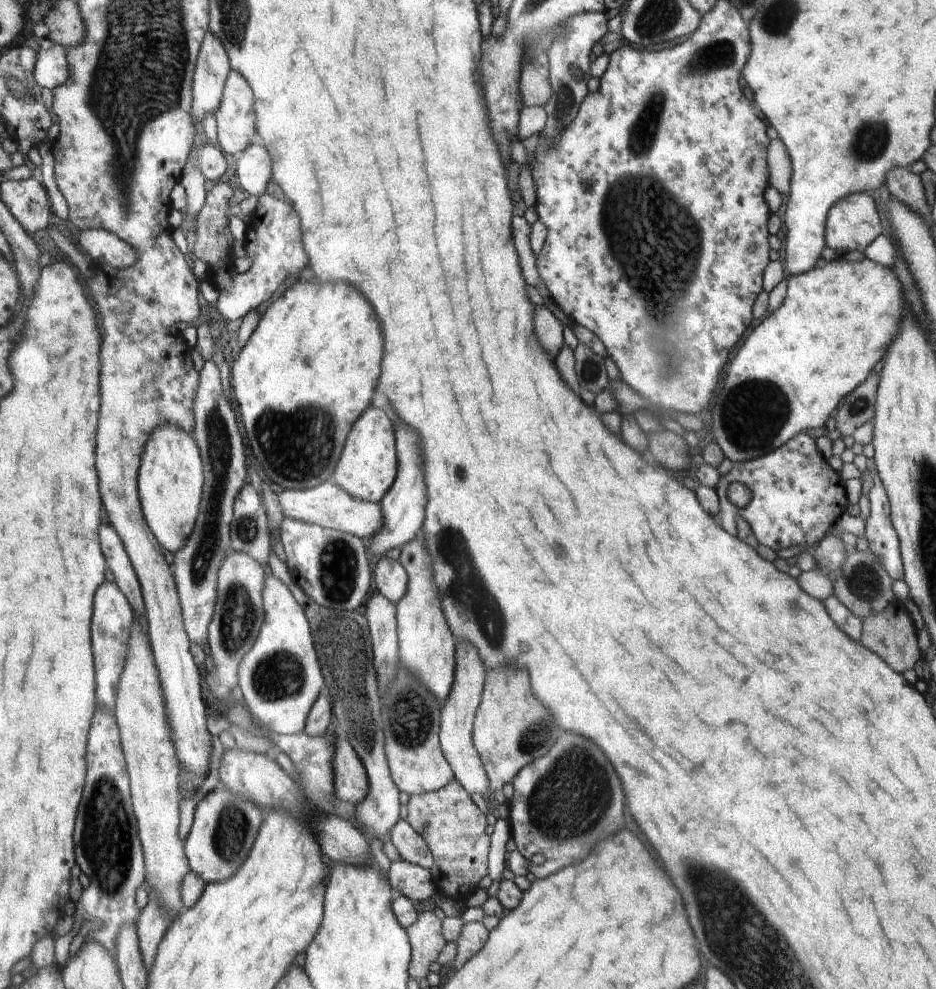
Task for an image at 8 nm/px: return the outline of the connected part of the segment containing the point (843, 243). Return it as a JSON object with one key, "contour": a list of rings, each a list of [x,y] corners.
{"contour":[[[850,193],[834,203],[828,211],[824,222],[824,240],[826,246],[839,255],[846,252],[863,252],[863,250],[882,232],[879,212],[876,211],[874,200],[868,193]]]}

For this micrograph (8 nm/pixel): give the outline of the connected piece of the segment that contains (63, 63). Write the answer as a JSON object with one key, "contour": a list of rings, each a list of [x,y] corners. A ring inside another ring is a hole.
{"contour":[[[55,44],[48,50],[39,51],[35,77],[48,95],[70,80],[71,64],[68,50],[64,45]]]}

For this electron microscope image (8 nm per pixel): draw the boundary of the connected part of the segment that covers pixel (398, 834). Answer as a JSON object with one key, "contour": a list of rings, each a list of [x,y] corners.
{"contour":[[[407,820],[398,821],[393,829],[390,829],[388,840],[392,840],[402,859],[431,870],[434,864],[432,853],[426,841]]]}

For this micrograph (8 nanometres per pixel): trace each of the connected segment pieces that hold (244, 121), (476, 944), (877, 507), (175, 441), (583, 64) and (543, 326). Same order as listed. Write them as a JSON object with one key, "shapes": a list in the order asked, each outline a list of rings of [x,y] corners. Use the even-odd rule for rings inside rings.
{"shapes":[[[[233,69],[225,88],[221,108],[217,110],[218,142],[226,154],[239,157],[256,136],[252,89],[246,79]]],[[[467,922],[461,928],[460,936],[457,938],[457,954],[451,963],[451,966],[458,970],[464,966],[475,954],[478,954],[486,939],[488,938],[489,930],[484,926],[484,923]]],[[[873,458],[867,463],[867,470],[870,471],[873,480],[873,487],[869,493],[869,517],[865,520],[868,550],[877,556],[892,580],[902,579],[903,564],[899,551],[899,538],[890,520],[889,500]]],[[[157,429],[146,447],[140,490],[146,518],[162,546],[177,554],[189,544],[197,529],[205,494],[205,466],[198,441],[184,429]]],[[[580,13],[569,19],[555,32],[555,37],[548,48],[549,74],[552,82],[553,96],[544,106],[547,114],[545,127],[541,134],[554,143],[559,143],[565,130],[577,118],[585,98],[588,95],[588,78],[590,78],[590,54],[592,46],[608,32],[608,20],[604,13]]],[[[546,305],[536,308],[534,316],[534,330],[538,330],[538,342],[542,342],[542,348],[550,354],[550,358],[557,358],[562,350],[562,324],[556,320],[556,316],[546,308]]]]}

